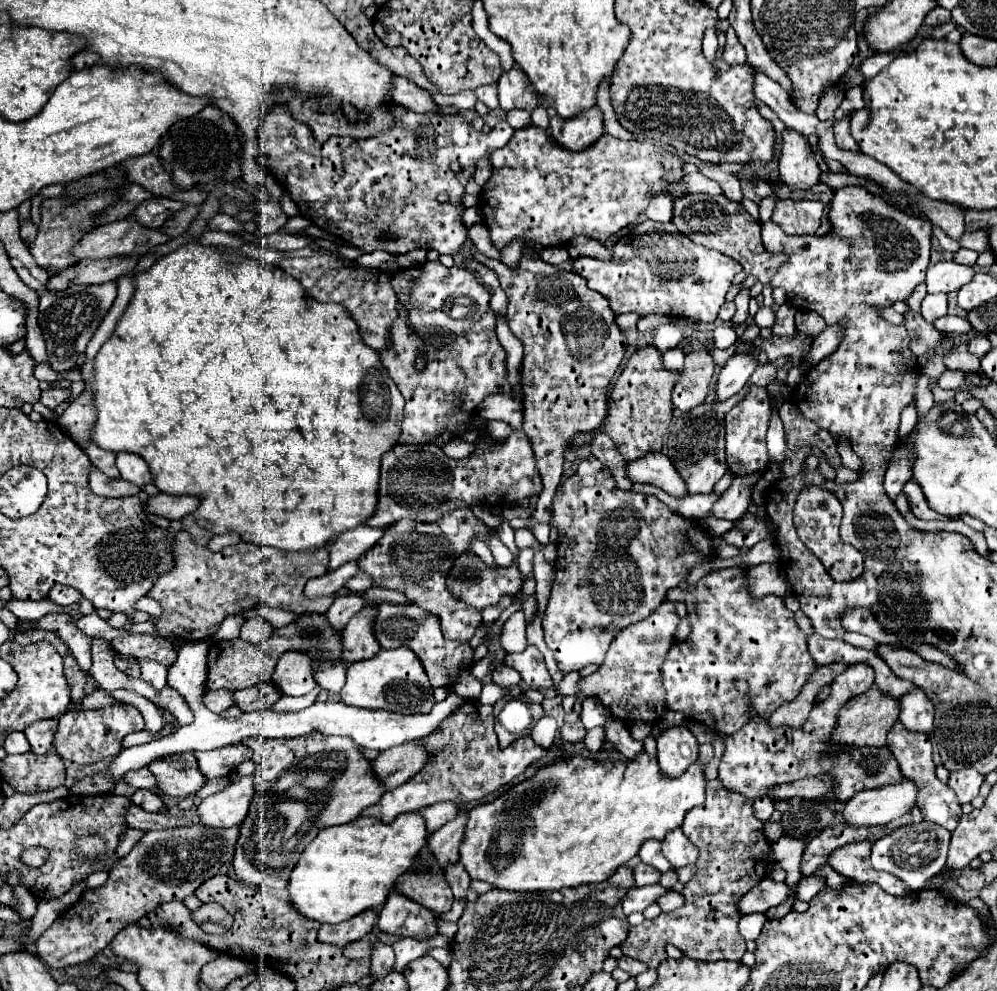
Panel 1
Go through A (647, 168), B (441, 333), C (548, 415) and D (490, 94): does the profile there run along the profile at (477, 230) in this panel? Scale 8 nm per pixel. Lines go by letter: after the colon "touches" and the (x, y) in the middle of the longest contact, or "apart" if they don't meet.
A: touches (489, 237)
B: apart
C: touches (483, 254)
D: apart

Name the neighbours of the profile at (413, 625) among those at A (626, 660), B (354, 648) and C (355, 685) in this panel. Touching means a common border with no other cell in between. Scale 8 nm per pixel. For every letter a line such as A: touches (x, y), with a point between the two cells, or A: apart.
A: apart
B: touches (372, 628)
C: touches (416, 656)

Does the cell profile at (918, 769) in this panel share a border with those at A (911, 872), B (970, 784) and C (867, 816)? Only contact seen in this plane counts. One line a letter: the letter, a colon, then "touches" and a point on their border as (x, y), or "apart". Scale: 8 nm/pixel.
A: touches (937, 824)
B: touches (954, 793)
C: touches (916, 786)

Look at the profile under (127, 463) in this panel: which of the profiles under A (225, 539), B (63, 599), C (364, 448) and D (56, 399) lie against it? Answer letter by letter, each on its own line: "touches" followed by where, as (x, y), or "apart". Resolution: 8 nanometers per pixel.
A: apart
B: apart
C: touches (142, 458)
D: apart

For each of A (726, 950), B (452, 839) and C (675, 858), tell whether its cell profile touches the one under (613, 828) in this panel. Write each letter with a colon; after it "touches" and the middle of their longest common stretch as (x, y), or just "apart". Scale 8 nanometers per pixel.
A: touches (695, 806)
B: touches (462, 837)
C: touches (669, 832)

